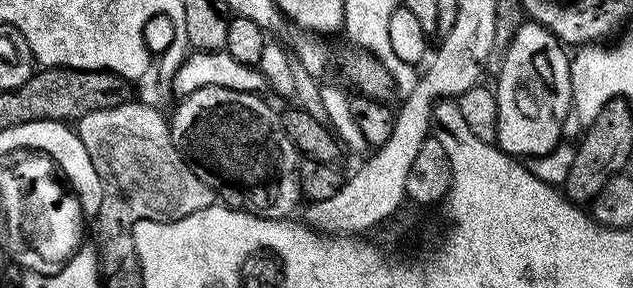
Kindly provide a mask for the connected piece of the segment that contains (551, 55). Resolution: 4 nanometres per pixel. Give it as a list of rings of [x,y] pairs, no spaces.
[[[524,23],[508,39],[509,50],[503,53],[497,85],[497,139],[496,144],[511,157],[545,157],[561,141],[561,124],[571,117],[573,104],[572,77],[569,74],[570,54],[549,29],[536,23]]]

